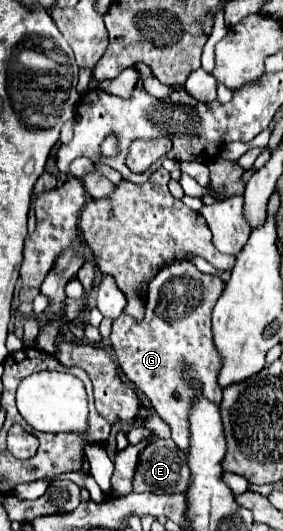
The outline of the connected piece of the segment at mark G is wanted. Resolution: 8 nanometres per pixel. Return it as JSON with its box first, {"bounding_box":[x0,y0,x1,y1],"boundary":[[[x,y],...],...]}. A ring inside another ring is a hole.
{"bounding_box":[109,262,225,452],"boundary":[[[175,262],[163,268],[153,278],[153,284],[149,284],[145,320],[135,322],[127,314],[121,314],[113,322],[113,330],[109,336],[111,346],[121,364],[121,370],[151,400],[151,406],[169,424],[173,442],[183,452],[189,452],[189,384],[185,384],[185,368],[189,368],[191,374],[197,376],[197,380],[201,380],[201,392],[205,392],[205,396],[209,396],[213,404],[221,402],[219,384],[217,384],[217,372],[221,370],[221,354],[217,354],[217,346],[213,344],[211,310],[215,308],[223,288],[225,288],[225,282],[219,276],[203,274],[189,262],[179,262],[179,264]]]}

